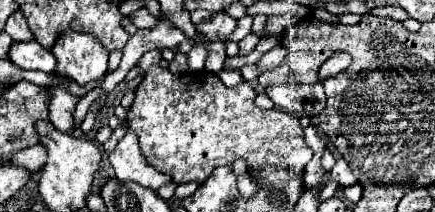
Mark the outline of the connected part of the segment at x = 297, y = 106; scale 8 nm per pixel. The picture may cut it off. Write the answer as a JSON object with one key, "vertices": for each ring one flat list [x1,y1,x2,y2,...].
{"vertices":[[317,81,313,85,275,85,275,87,267,87,267,95,269,99,285,109,287,113,295,115,295,117,315,117,323,111,327,97,323,91,323,81]]}

